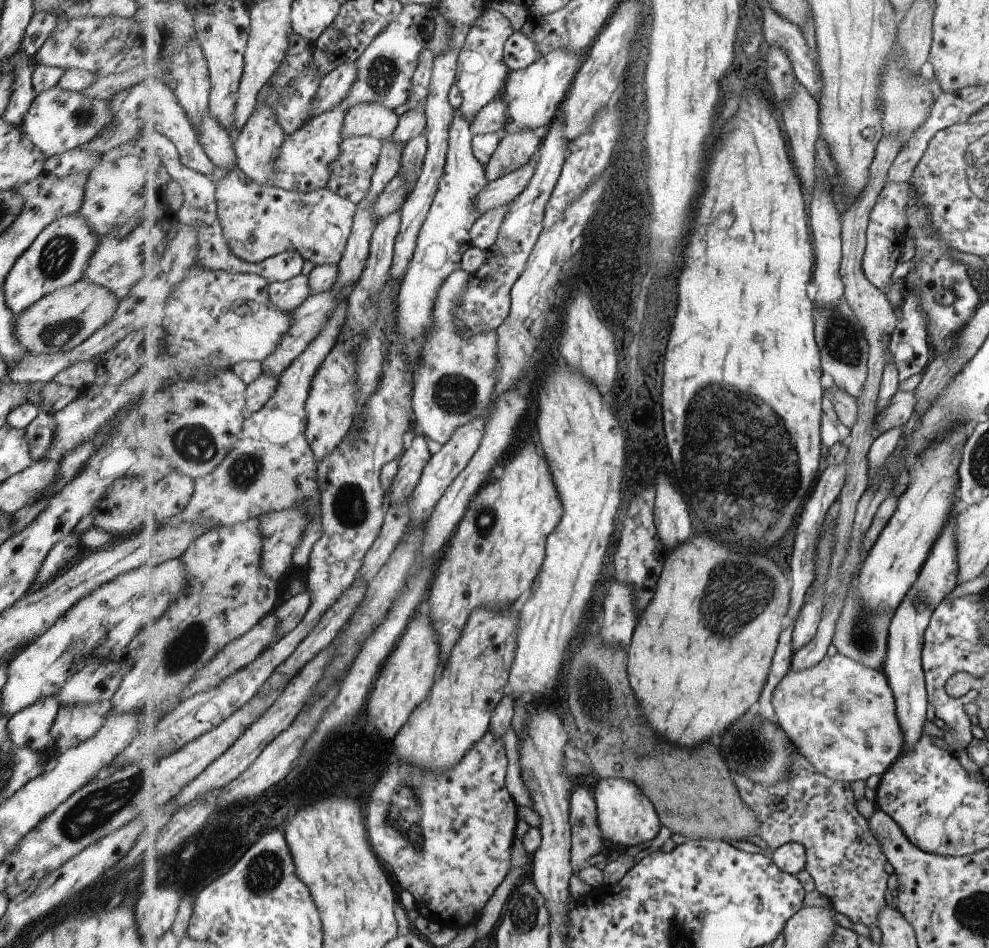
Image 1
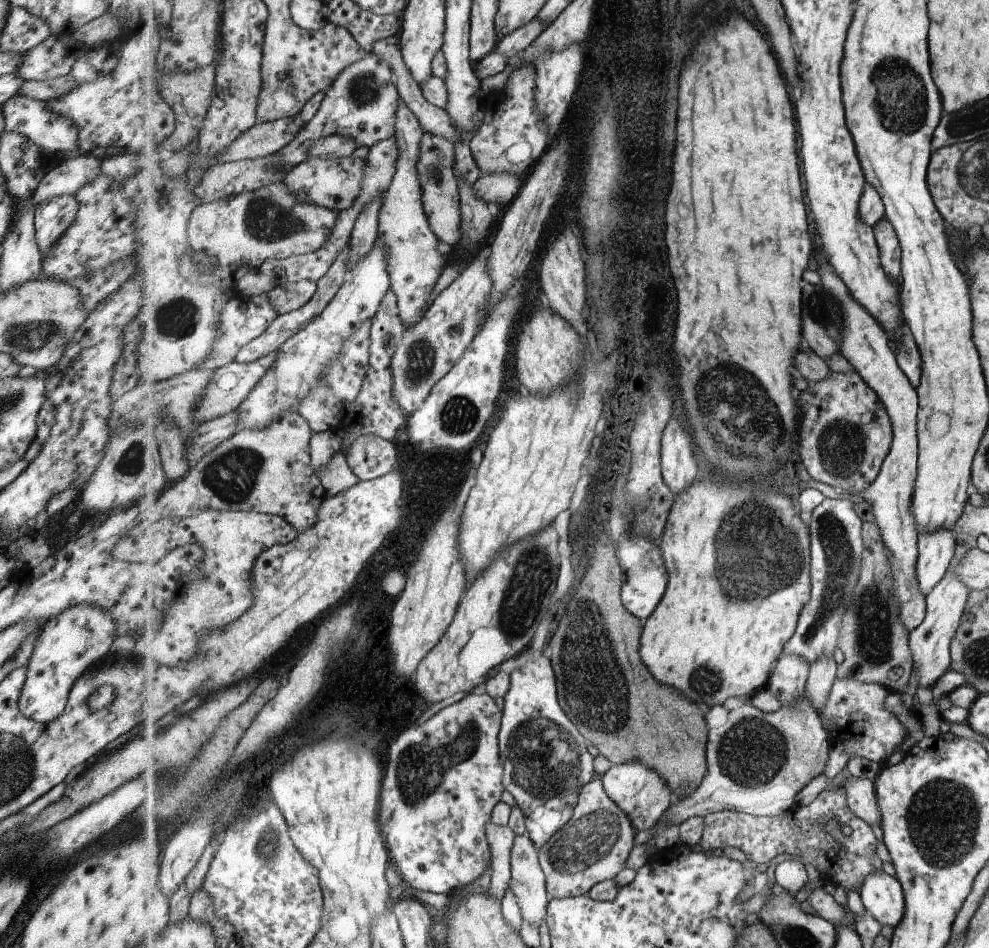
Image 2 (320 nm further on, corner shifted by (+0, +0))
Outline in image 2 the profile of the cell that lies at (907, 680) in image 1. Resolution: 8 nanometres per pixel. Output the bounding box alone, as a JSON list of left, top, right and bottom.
[917,529,958,596]

